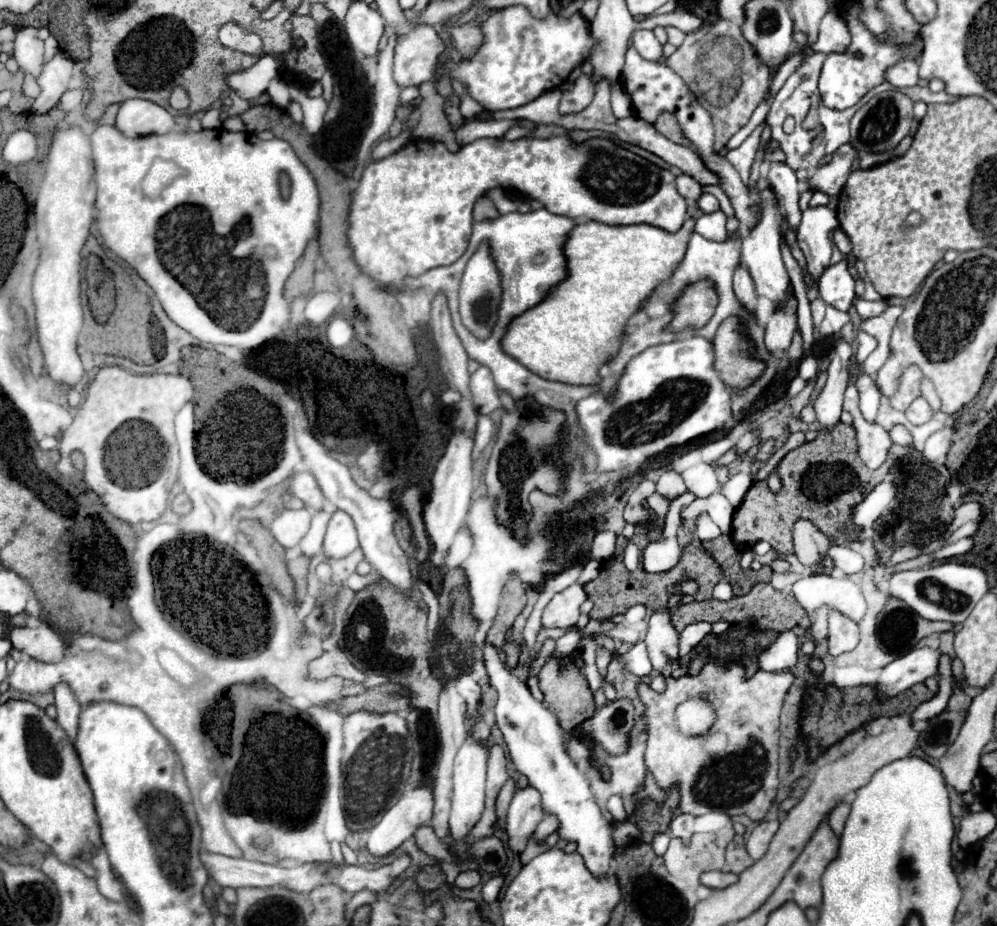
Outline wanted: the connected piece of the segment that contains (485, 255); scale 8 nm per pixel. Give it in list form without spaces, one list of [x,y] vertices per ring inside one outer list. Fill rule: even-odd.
[[[482,242],[480,248],[472,254],[472,258],[466,264],[462,284],[460,284],[460,318],[462,324],[480,340],[486,340],[498,320],[498,308],[502,300],[502,288],[500,288],[500,272],[496,268],[496,262],[492,260],[488,242]]]

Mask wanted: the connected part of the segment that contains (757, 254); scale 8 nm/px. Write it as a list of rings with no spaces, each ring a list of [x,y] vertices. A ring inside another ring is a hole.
[[[766,190],[760,194],[760,212],[762,220],[758,226],[742,240],[742,266],[750,272],[756,294],[762,298],[768,298],[774,308],[784,308],[784,304],[790,300],[790,278],[784,268],[782,256],[780,256],[780,224],[782,224],[782,214],[776,206],[776,196],[772,190]]]

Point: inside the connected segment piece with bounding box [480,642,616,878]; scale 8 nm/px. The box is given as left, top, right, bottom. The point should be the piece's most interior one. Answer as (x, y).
(535, 741)

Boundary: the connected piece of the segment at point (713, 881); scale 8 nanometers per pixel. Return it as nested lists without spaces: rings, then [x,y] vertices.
[[[706,872],[702,874],[702,884],[710,886],[710,888],[728,888],[732,884],[736,884],[738,876],[730,874],[730,872]]]

